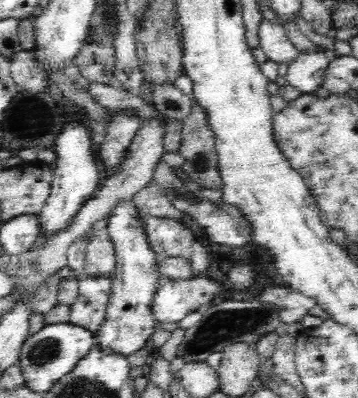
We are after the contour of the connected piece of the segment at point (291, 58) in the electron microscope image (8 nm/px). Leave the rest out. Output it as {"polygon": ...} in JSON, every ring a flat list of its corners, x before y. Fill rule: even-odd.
{"polygon":[[268,20,264,21,261,24,259,35,260,46,268,57,268,61,272,61,272,63,290,66,302,54,286,37,284,27,278,25,278,23,270,23]]}

